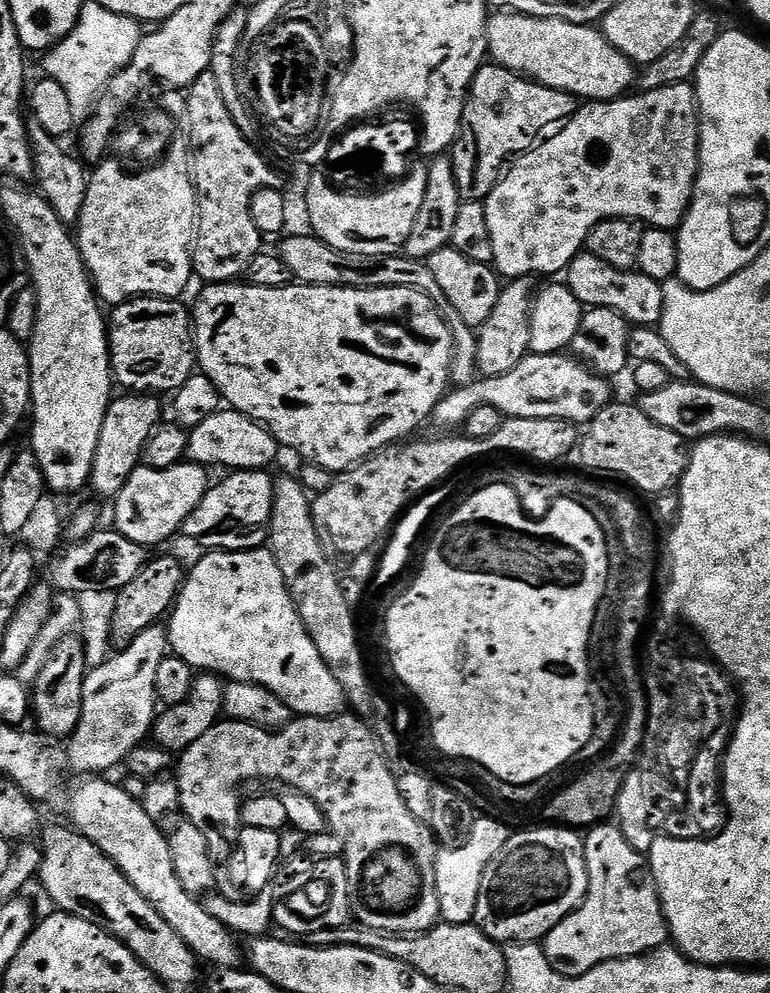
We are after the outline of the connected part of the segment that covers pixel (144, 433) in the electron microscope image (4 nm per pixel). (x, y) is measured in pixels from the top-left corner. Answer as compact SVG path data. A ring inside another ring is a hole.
M120 394L113 399L102 422L102 434L98 438L98 450L92 467L90 488L100 496L114 498L126 486L128 475L141 467L144 448L152 433L160 427L160 404L152 394Z

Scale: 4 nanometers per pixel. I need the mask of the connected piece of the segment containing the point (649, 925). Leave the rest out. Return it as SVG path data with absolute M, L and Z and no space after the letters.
M600 828L588 840L587 866L590 870L590 886L584 901L575 912L571 912L550 934L544 937L542 947L546 958L563 976L581 976L594 966L611 960L640 956L654 948L663 948L669 943L668 920L660 909L660 895L648 866L647 855L638 850L632 852L628 844L622 843L611 829Z

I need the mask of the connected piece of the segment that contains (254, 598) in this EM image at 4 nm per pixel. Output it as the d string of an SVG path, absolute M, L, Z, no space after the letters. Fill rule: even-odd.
M267 547L248 552L209 551L187 573L180 595L166 620L171 651L194 670L238 684L258 684L274 694L296 716L338 716L345 711L344 691L318 654L296 604L290 598L282 570Z

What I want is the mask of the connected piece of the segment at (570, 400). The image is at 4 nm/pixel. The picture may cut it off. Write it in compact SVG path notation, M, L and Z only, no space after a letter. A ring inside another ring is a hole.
M529 354L506 374L484 376L449 391L434 406L430 417L440 430L463 429L466 418L478 406L494 406L504 418L558 418L577 426L587 426L606 405L613 403L607 379L596 375L587 364L568 354L537 356Z

